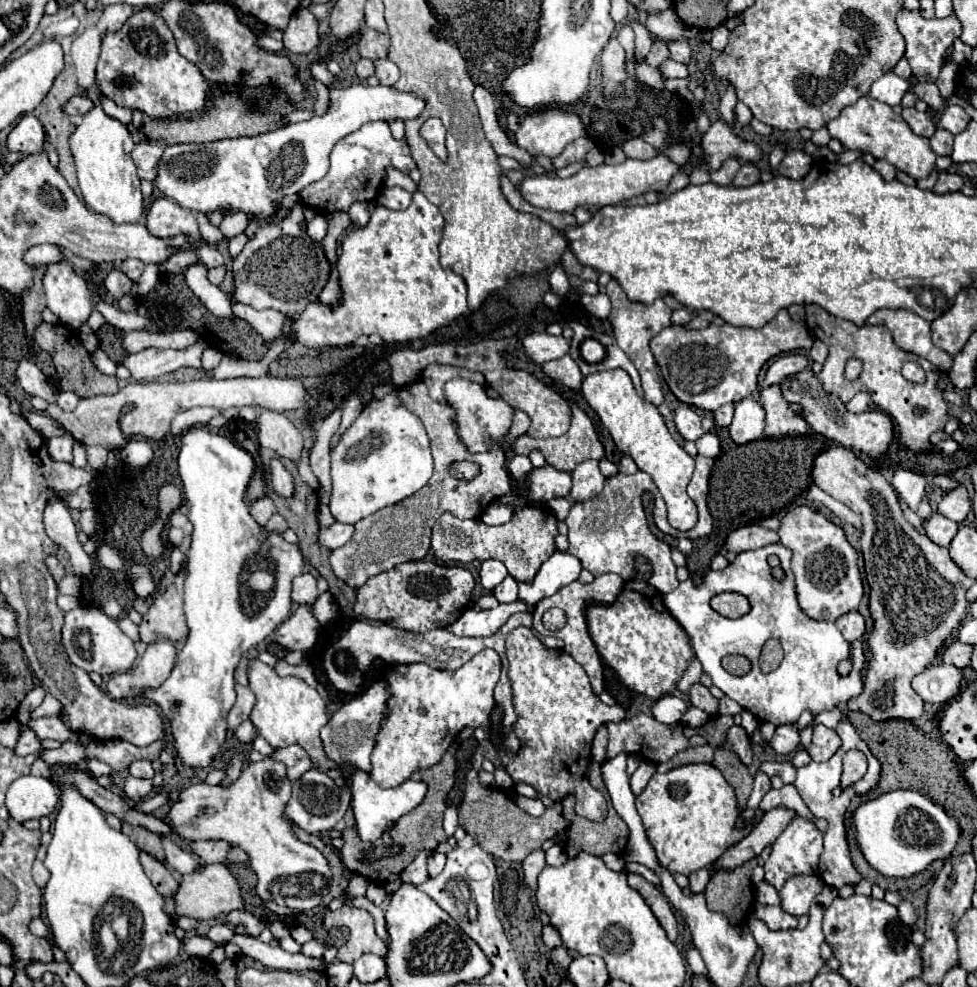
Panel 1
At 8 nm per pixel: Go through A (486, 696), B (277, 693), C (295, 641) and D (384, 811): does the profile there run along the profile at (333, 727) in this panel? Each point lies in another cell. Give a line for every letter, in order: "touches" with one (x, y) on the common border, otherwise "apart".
A: touches (382, 721)
B: touches (324, 747)
C: apart
D: touches (362, 769)

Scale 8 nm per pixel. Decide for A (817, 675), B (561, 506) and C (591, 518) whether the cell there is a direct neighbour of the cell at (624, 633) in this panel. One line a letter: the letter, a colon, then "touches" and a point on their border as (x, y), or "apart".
A: touches (675, 618)
B: apart
C: touches (651, 586)

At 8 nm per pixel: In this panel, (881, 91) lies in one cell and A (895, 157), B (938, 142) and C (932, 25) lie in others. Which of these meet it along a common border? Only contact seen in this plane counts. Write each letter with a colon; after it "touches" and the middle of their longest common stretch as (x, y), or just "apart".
A: touches (880, 101)
B: apart
C: touches (917, 78)

